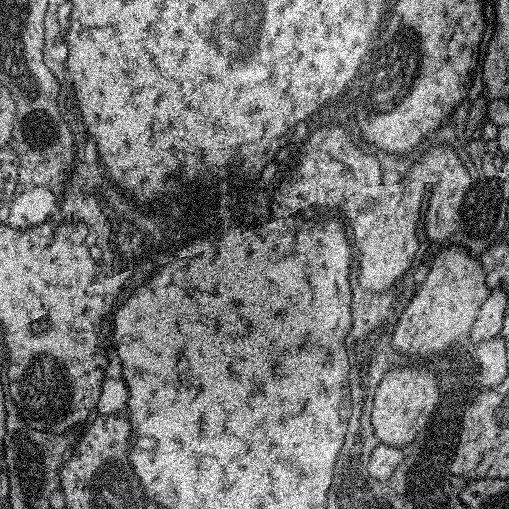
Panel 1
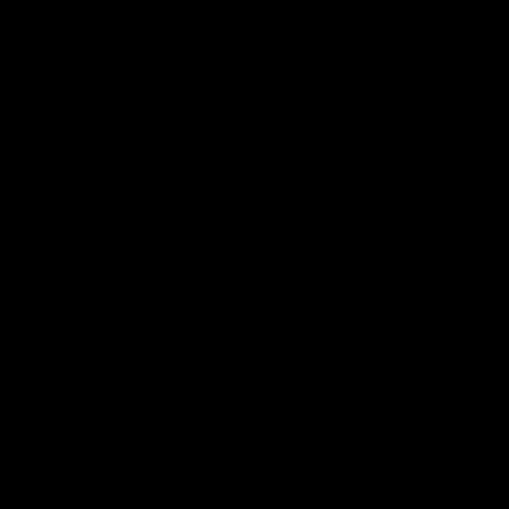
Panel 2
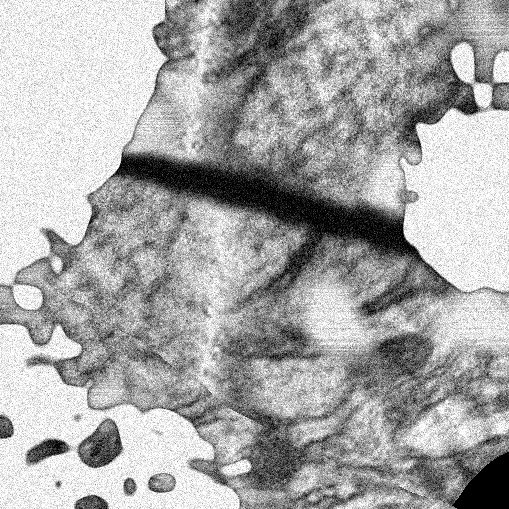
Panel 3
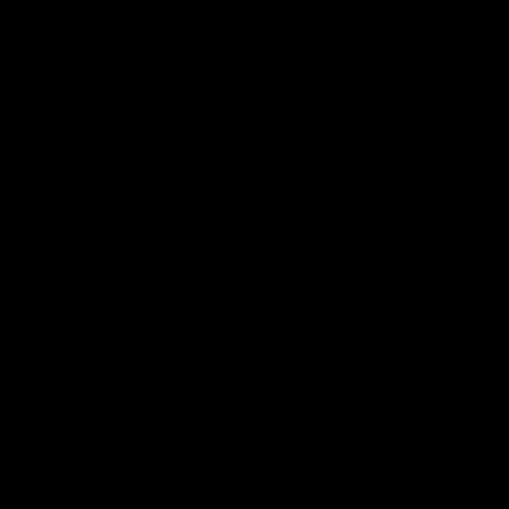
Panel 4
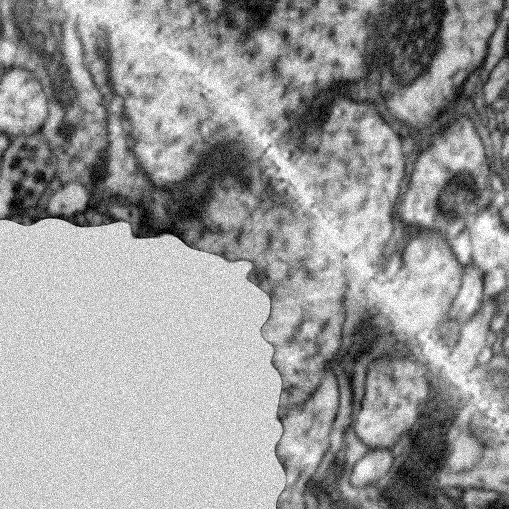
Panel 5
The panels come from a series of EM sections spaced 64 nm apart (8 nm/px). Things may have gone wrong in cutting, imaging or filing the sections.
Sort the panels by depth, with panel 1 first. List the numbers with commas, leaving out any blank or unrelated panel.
1, 3, 5

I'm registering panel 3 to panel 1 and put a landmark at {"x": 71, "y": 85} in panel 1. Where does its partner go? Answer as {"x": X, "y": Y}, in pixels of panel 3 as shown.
{"x": 294, "y": 16}

